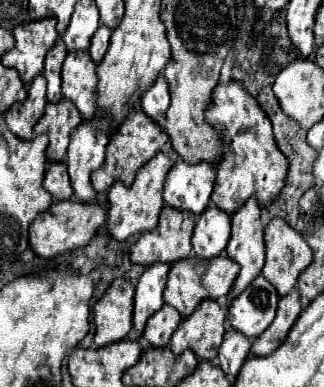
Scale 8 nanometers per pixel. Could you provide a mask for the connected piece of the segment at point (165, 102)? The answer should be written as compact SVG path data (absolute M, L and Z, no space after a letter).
M158 76L156 84L146 92L146 96L140 98L142 110L158 124L164 124L166 120L166 110L170 106L170 94L168 94L168 84L162 76Z

